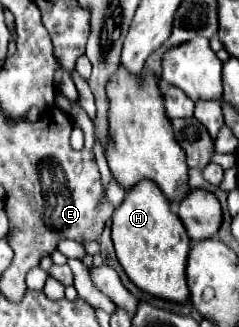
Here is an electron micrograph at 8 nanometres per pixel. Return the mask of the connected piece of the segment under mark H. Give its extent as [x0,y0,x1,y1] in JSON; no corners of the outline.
[111,180,191,304]

